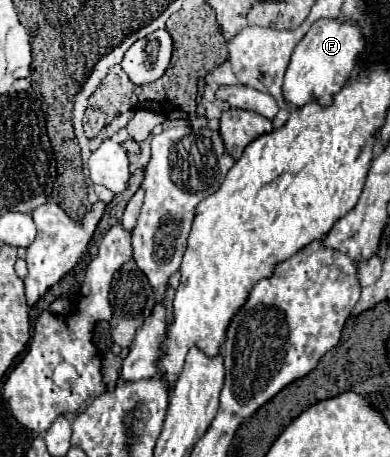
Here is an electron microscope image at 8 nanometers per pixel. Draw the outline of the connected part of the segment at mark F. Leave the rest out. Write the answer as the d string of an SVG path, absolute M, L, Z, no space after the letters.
M355 19L315 21L291 55L291 63L287 67L283 83L285 99L295 107L301 107L311 99L317 99L321 105L329 105L331 95L343 87L349 73L359 63L363 49L365 49L365 37L361 33L361 25Z

